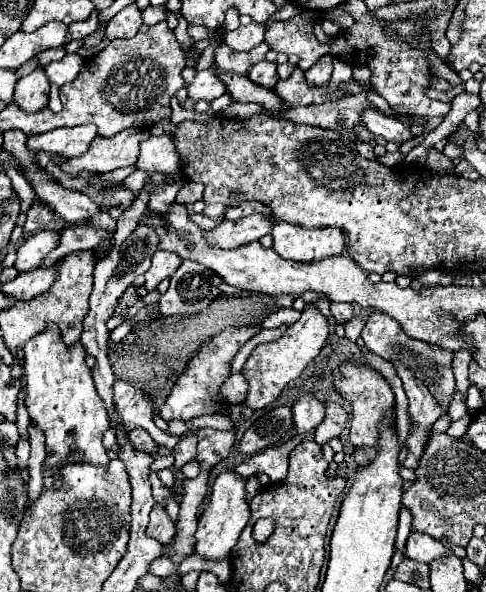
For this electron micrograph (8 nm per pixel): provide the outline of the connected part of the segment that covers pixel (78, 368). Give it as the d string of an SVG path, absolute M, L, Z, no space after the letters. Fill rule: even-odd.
M46 324L40 334L24 344L24 354L26 406L32 422L46 434L46 466L60 460L82 460L96 466L108 464L110 458L102 446L102 432L110 428L110 418L94 388L92 370L86 366L88 352L84 346L80 342L76 346L66 346L60 328L56 324Z

